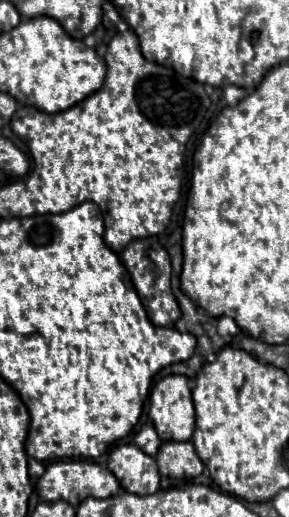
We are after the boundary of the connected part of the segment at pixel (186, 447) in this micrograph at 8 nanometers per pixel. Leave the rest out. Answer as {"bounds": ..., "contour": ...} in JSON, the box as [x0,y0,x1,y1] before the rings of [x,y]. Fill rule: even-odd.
{"bounds":[156,441,204,479],"contour":[[[166,441],[160,445],[160,451],[156,455],[158,467],[162,475],[178,477],[178,479],[190,479],[202,473],[204,463],[194,451],[194,445],[190,441]]]}

